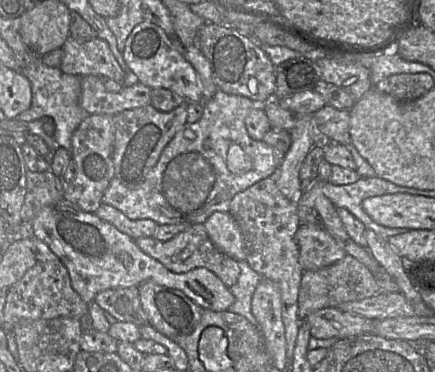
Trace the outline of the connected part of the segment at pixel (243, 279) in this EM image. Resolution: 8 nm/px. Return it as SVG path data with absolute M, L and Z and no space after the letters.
M245 260L238 261L238 264L240 267L239 278L236 284L229 287L235 301L228 310L244 316L251 324L259 328L258 322L252 313L252 297L263 276L253 270Z

